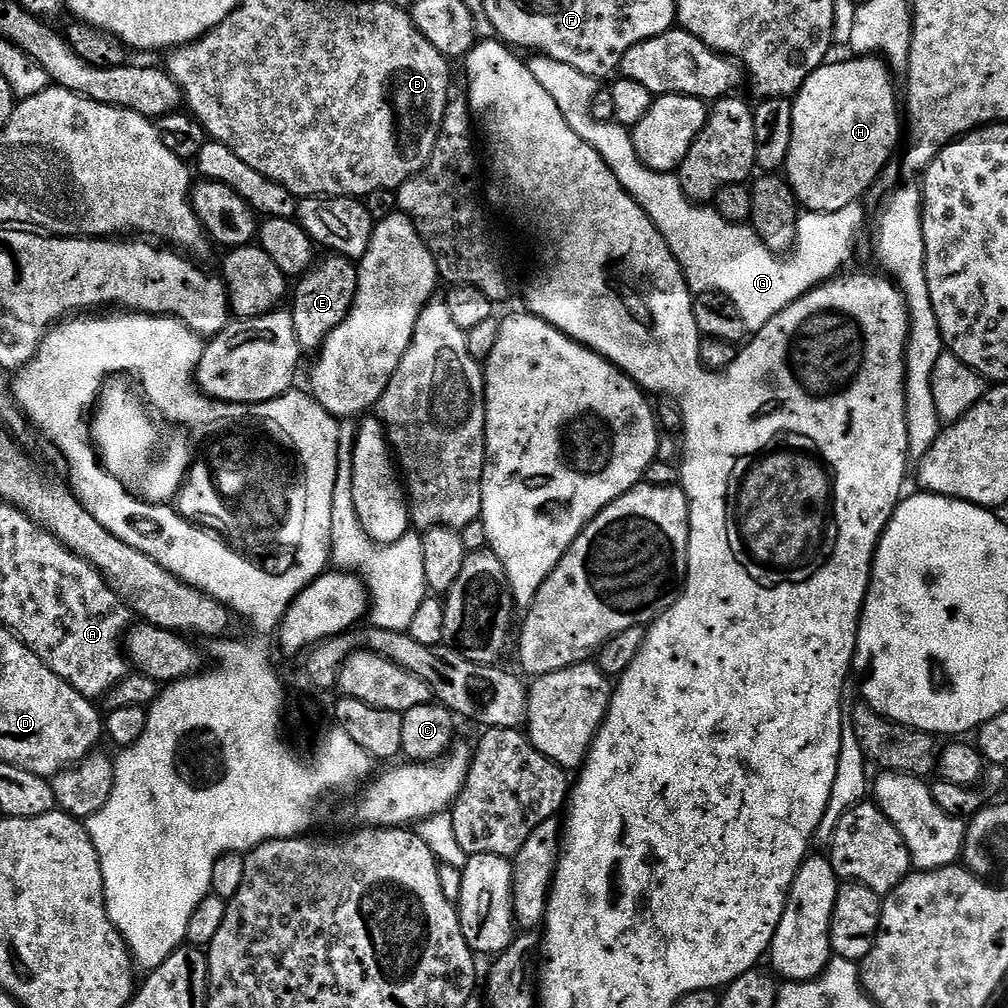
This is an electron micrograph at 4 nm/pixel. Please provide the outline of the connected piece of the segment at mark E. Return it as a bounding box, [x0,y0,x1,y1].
[290,254,359,353]

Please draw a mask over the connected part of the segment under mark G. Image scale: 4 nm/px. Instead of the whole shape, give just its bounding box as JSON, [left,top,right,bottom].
[527,55,864,333]

